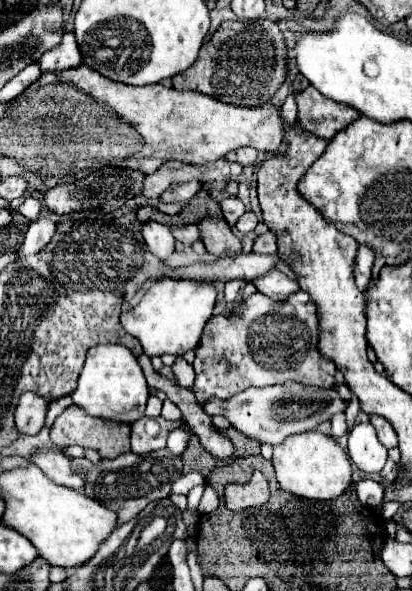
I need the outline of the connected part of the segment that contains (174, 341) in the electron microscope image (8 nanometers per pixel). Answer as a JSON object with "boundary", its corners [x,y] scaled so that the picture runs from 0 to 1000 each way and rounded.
{"boundary":[[[391,470],[367,481],[367,487],[352,494],[352,501],[328,521],[294,528],[294,548],[318,569],[328,569],[342,579],[347,596],[362,606],[396,599],[439,602],[483,582],[493,552],[517,531],[522,504],[527,494],[512,481]]]}

